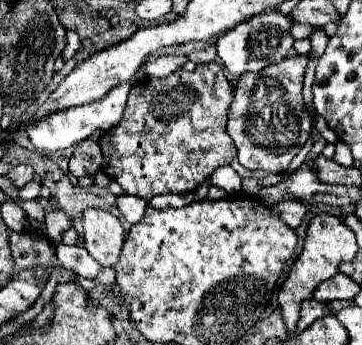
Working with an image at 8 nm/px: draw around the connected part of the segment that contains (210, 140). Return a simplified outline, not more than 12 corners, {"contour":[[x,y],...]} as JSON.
{"contour":[[216,62],[130,90],[102,172],[194,192],[236,156]]}

